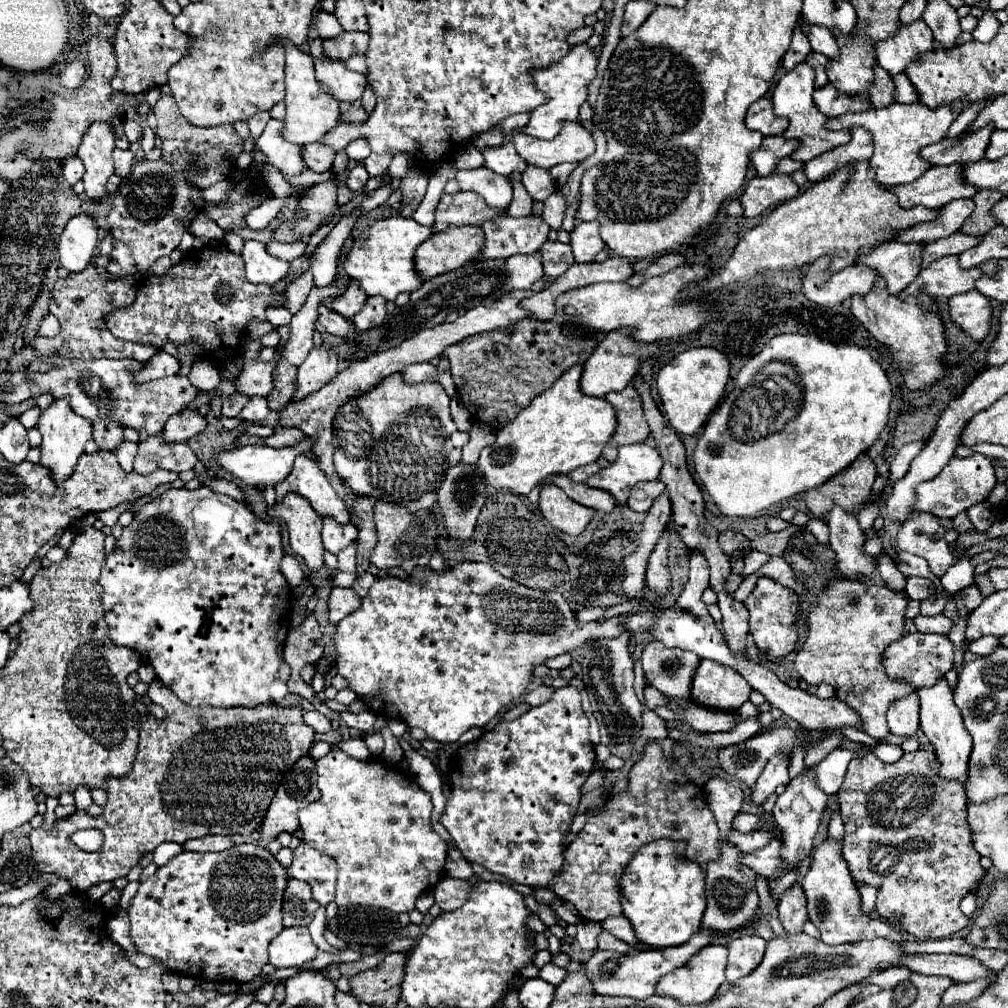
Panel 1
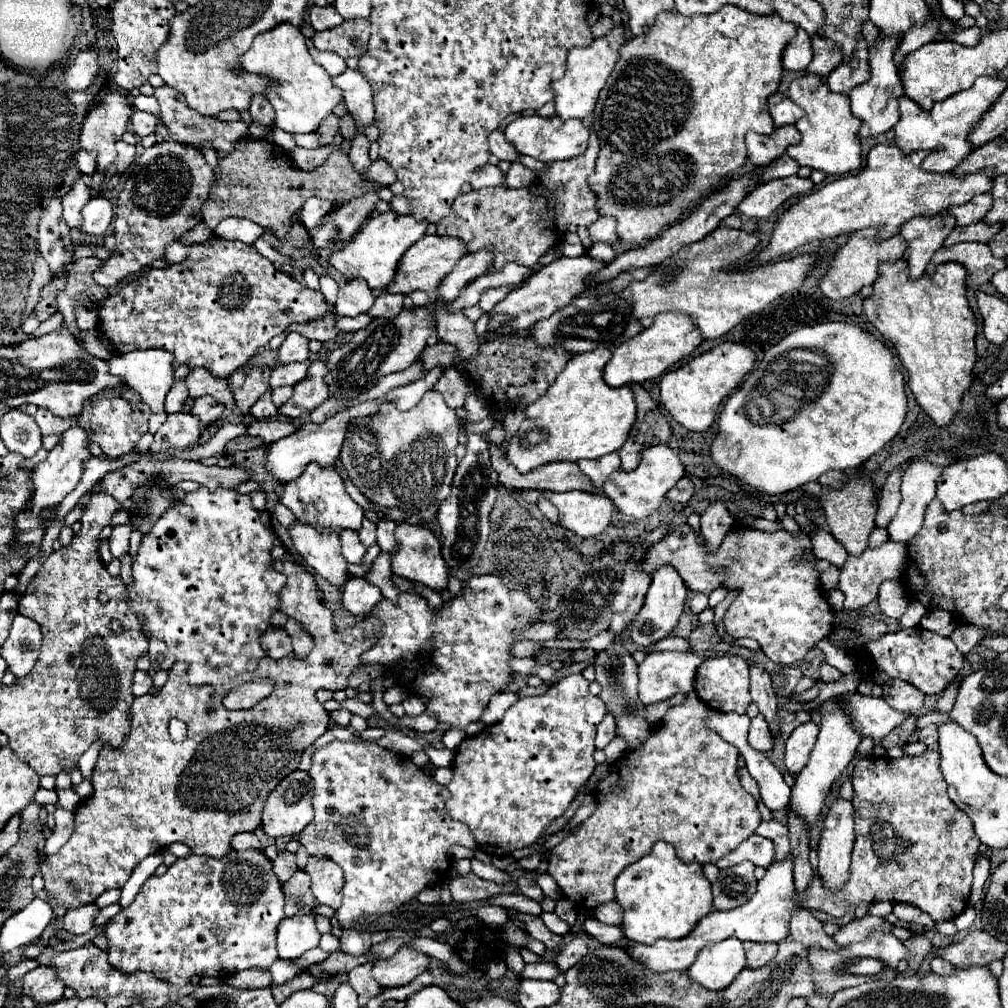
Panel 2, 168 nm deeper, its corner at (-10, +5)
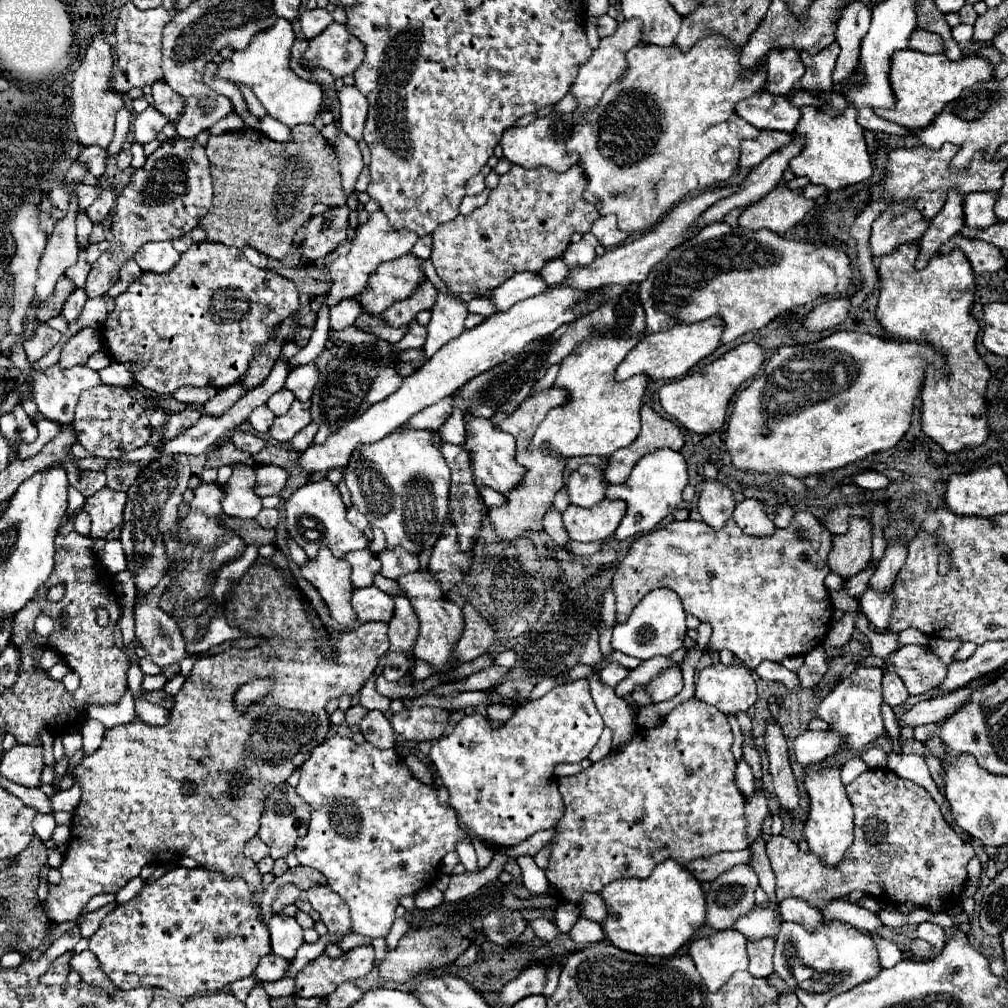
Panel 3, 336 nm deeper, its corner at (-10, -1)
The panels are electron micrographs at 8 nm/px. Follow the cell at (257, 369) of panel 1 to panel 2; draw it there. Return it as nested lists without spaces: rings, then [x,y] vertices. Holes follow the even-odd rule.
[[[311,361],[303,363],[289,363],[289,365],[277,365],[271,369],[271,387],[281,387],[281,385],[297,385],[299,381],[307,379],[307,369]]]

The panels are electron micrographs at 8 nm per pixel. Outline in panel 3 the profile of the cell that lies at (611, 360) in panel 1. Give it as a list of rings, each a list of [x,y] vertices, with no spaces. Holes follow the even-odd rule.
[[[705,319],[701,323],[677,323],[677,327],[671,327],[661,333],[651,333],[639,339],[639,343],[629,351],[629,355],[623,359],[623,363],[615,371],[617,381],[625,381],[633,375],[647,375],[649,379],[679,379],[683,377],[693,365],[697,365],[703,357],[711,355],[719,345],[719,337],[723,331],[721,319]]]

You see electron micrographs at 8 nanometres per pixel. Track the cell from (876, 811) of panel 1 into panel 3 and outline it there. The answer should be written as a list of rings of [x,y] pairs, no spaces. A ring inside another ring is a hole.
[[[867,769],[847,785],[847,795],[855,807],[855,841],[835,867],[825,867],[817,855],[803,853],[797,843],[783,835],[773,835],[767,843],[767,857],[777,877],[779,899],[805,899],[811,907],[823,909],[831,901],[845,899],[851,891],[861,891],[877,899],[881,905],[913,903],[929,913],[949,911],[961,903],[967,883],[967,863],[975,855],[965,833],[957,833],[945,819],[927,789],[895,775],[891,769]]]

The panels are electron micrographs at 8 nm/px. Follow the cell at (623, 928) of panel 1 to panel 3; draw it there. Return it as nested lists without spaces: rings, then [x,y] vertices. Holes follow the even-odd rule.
[[[585,893],[583,901],[579,903],[579,909],[581,909],[581,915],[585,919],[591,919],[591,921],[597,921],[597,923],[603,923],[603,919],[607,915],[601,895],[595,895],[595,893]]]

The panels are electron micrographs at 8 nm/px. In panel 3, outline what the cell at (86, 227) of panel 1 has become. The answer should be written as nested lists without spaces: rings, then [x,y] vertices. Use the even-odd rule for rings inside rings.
[[[99,179],[99,185],[103,187],[103,193],[95,199],[95,203],[91,207],[87,207],[87,215],[95,225],[101,225],[101,221],[105,221],[105,217],[109,215],[111,207],[115,205],[115,193],[109,187],[107,179]]]

